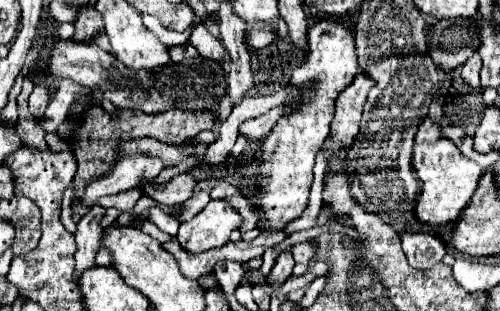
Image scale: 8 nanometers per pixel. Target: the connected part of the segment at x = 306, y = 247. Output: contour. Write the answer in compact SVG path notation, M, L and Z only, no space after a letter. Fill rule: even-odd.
M304 242L304 244L292 246L290 252L292 252L292 258L294 258L295 263L308 264L310 261L310 252L314 252L314 248L308 242Z

